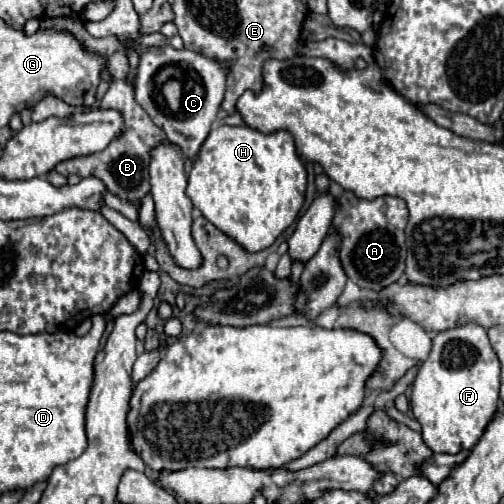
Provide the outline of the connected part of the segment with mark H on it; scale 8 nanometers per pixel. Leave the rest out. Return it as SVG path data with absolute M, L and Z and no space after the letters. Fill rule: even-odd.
M218 126L206 138L198 158L188 176L188 196L202 216L216 224L220 232L232 236L246 252L260 252L274 244L274 240L298 218L306 196L306 170L296 152L290 132L262 134L248 126Z

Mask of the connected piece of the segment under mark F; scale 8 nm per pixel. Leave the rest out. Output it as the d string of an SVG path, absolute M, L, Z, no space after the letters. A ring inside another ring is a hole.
M466 324L438 332L430 356L416 374L410 396L410 406L414 418L422 424L422 438L426 446L432 452L444 454L472 450L498 410L498 390L500 362L482 326Z

